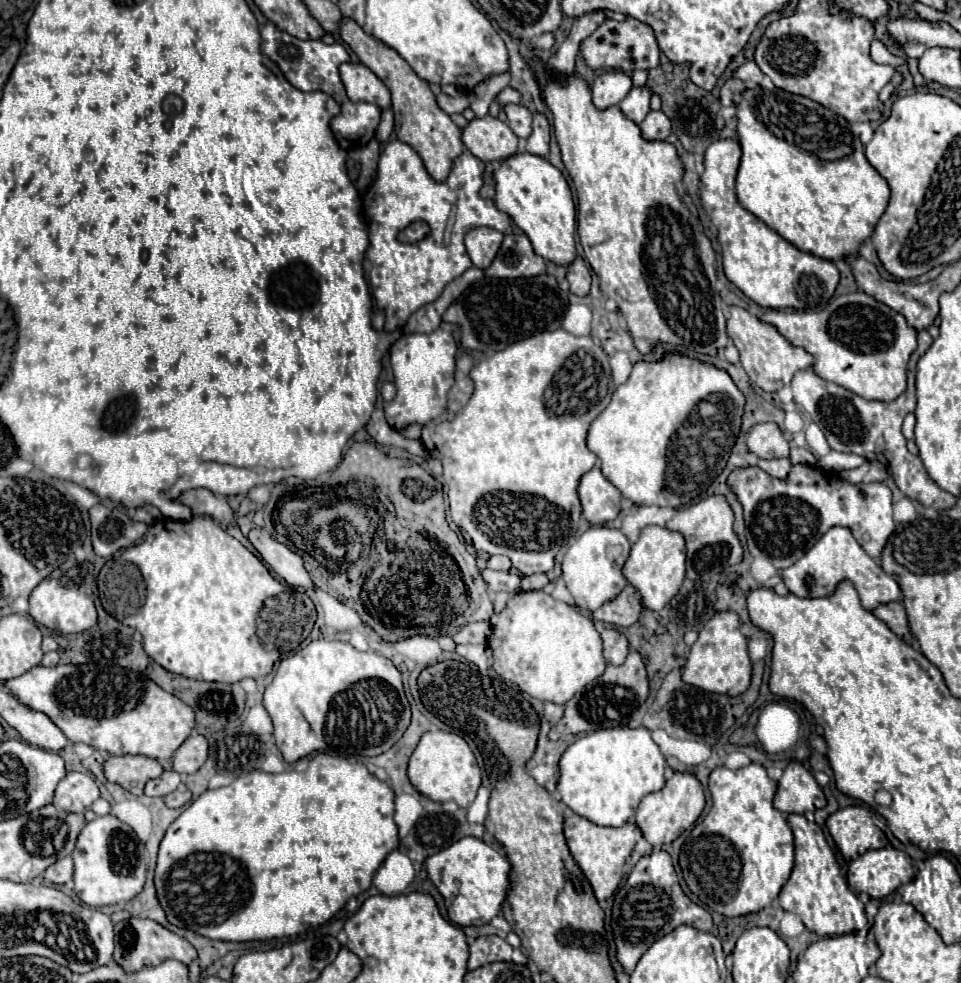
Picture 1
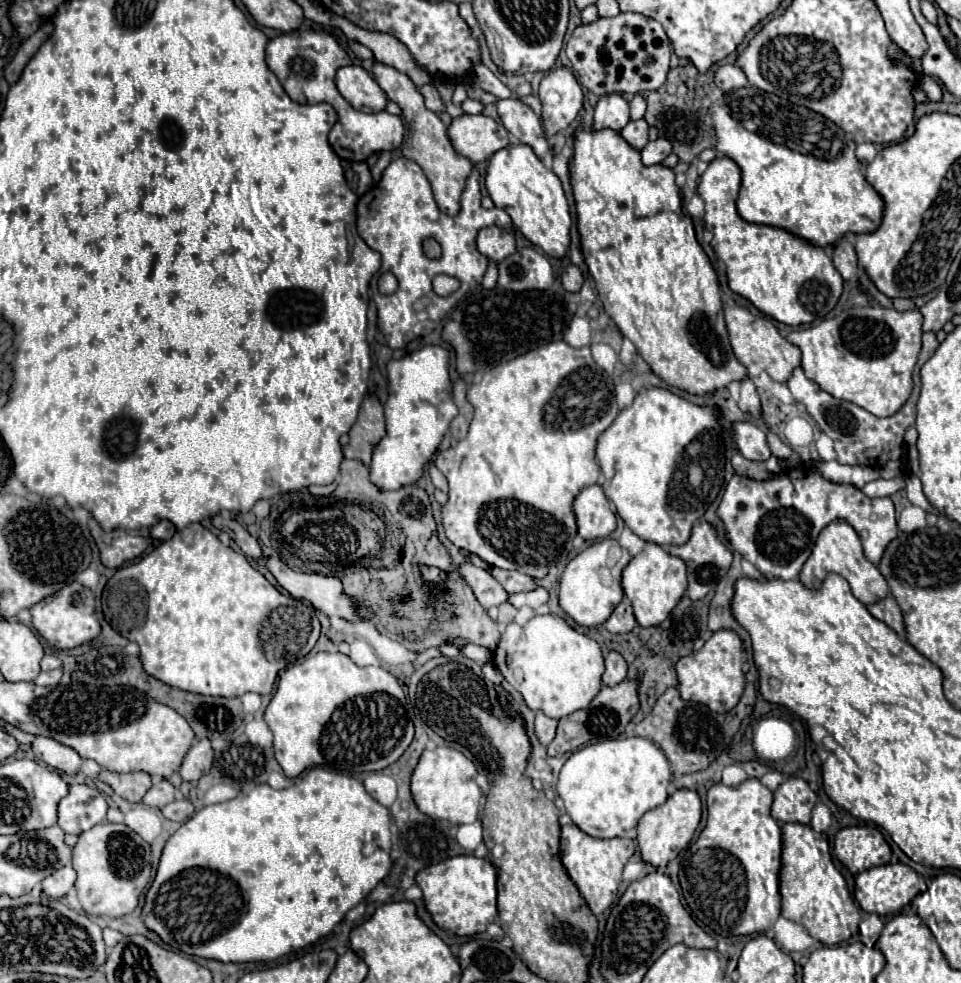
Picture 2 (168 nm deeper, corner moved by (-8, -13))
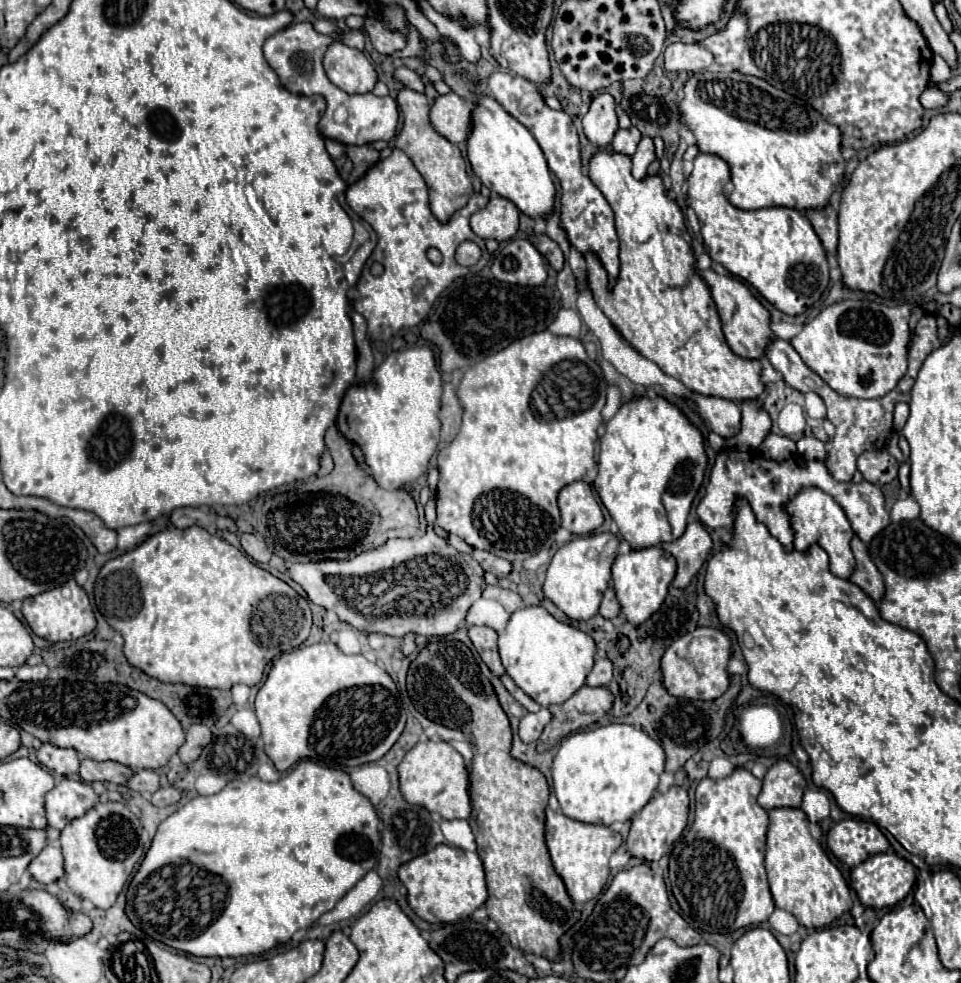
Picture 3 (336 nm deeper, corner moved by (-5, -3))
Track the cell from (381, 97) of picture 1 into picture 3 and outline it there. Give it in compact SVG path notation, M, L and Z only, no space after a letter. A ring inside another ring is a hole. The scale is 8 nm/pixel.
M335 41L327 47L323 67L333 85L347 93L367 93L377 81L377 73L365 53Z

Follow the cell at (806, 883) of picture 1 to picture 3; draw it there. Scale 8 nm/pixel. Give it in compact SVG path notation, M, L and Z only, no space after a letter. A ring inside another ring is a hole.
M779 807L769 811L765 867L771 895L779 909L793 913L807 929L823 929L851 909L851 891L821 846L822 835L820 826L811 823L801 809Z

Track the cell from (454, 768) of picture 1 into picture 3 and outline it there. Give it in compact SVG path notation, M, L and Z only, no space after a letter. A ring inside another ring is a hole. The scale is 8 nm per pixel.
M421 741L399 763L399 789L407 803L439 813L443 819L469 819L469 775L463 757L445 741Z

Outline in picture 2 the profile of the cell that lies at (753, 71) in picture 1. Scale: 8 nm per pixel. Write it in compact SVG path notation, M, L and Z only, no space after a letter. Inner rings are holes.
M722 65L718 67L716 75L714 75L714 83L720 87L720 89L740 89L740 87L750 87L746 77L744 77L744 71L736 65Z

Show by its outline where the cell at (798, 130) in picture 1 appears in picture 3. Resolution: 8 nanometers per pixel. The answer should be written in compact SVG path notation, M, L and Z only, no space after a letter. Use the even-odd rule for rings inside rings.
M701 71L691 75L683 85L683 99L679 101L679 117L695 135L697 147L703 153L721 157L731 171L733 191L729 201L739 209L763 207L795 207L805 211L809 207L821 209L843 181L845 159L841 157L841 133L827 123L811 105L789 93L775 89L767 81L743 75L739 71Z

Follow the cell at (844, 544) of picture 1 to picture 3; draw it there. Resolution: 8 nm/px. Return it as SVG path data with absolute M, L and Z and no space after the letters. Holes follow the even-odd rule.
M805 487L787 503L785 511L787 511L787 515L791 519L791 527L795 531L795 537L793 537L795 549L805 551L813 543L821 545L829 555L829 569L833 571L833 575L849 579L849 575L855 567L853 553L849 547L851 537L853 537L853 529L851 529L851 523L849 523L845 511L841 509L841 505L833 497L823 493L821 489Z

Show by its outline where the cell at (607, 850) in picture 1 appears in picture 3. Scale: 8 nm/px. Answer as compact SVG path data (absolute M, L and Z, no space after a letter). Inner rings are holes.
M545 811L545 837L547 849L557 875L563 879L571 899L583 899L583 903L595 899L609 877L609 857L621 845L621 835L603 825L587 825L565 817L563 813Z

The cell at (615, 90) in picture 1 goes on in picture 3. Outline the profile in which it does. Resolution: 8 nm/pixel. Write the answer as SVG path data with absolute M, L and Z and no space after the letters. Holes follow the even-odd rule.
M603 93L593 99L589 113L583 117L583 133L585 137L597 145L599 149L607 147L613 141L617 131L617 115L615 115L615 101L611 95Z

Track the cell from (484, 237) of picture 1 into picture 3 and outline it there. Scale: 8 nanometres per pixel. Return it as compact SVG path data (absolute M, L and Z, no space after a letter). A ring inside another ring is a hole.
M493 195L485 209L471 217L471 229L481 239L507 241L517 233L519 215L519 209L509 199Z

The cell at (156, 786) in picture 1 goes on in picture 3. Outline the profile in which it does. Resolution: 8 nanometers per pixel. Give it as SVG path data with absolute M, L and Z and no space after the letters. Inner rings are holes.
M137 771L127 781L127 787L137 793L155 793L159 789L159 775L155 771Z

